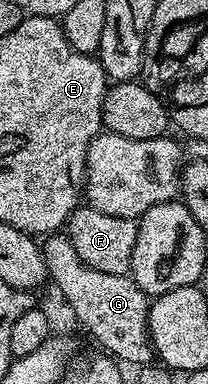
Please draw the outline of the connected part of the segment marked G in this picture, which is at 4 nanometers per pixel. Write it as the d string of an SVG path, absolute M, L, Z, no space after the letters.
M63 231L49 232L43 237L42 251L51 283L56 283L57 290L72 307L77 322L105 347L107 355L120 362L148 362L153 359L152 337L148 334L150 297L137 286L131 275L102 274L102 270L86 266Z

